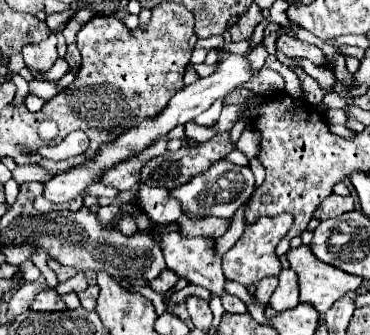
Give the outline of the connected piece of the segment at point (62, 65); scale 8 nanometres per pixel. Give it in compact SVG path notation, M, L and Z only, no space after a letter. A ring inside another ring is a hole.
M58 58L56 64L48 72L44 72L44 80L60 80L68 70L70 70L68 62L64 58Z

